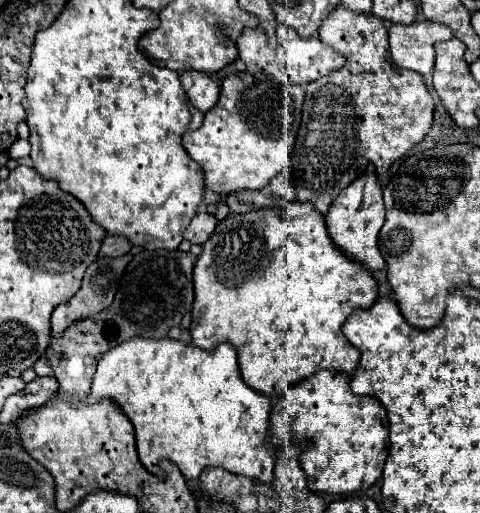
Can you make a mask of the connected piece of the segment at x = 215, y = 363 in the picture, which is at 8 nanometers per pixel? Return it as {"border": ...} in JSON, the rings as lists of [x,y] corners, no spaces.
{"border":[[[140,336],[130,338],[108,350],[98,362],[88,402],[98,402],[102,398],[114,398],[134,424],[138,458],[152,474],[160,476],[158,460],[168,458],[182,470],[188,482],[196,482],[200,472],[208,466],[220,466],[228,472],[258,478],[262,482],[274,480],[276,448],[268,442],[272,402],[266,394],[246,386],[238,370],[238,352],[230,342],[218,344],[212,352],[206,352],[168,336],[158,340]]]}

